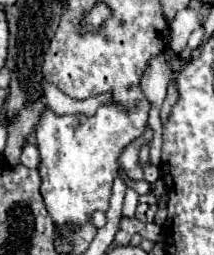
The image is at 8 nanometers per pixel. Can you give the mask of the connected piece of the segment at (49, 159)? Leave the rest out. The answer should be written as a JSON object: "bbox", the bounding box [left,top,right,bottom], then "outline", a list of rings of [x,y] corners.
{"bbox":[35,103,149,227],"outline":[[[137,103],[137,111],[123,111],[117,105],[101,105],[93,117],[87,115],[55,115],[49,107],[41,115],[35,129],[37,147],[41,153],[41,193],[53,221],[61,227],[71,221],[83,225],[93,211],[107,211],[113,179],[119,171],[117,157],[123,147],[137,139],[147,125],[149,103]]]}

